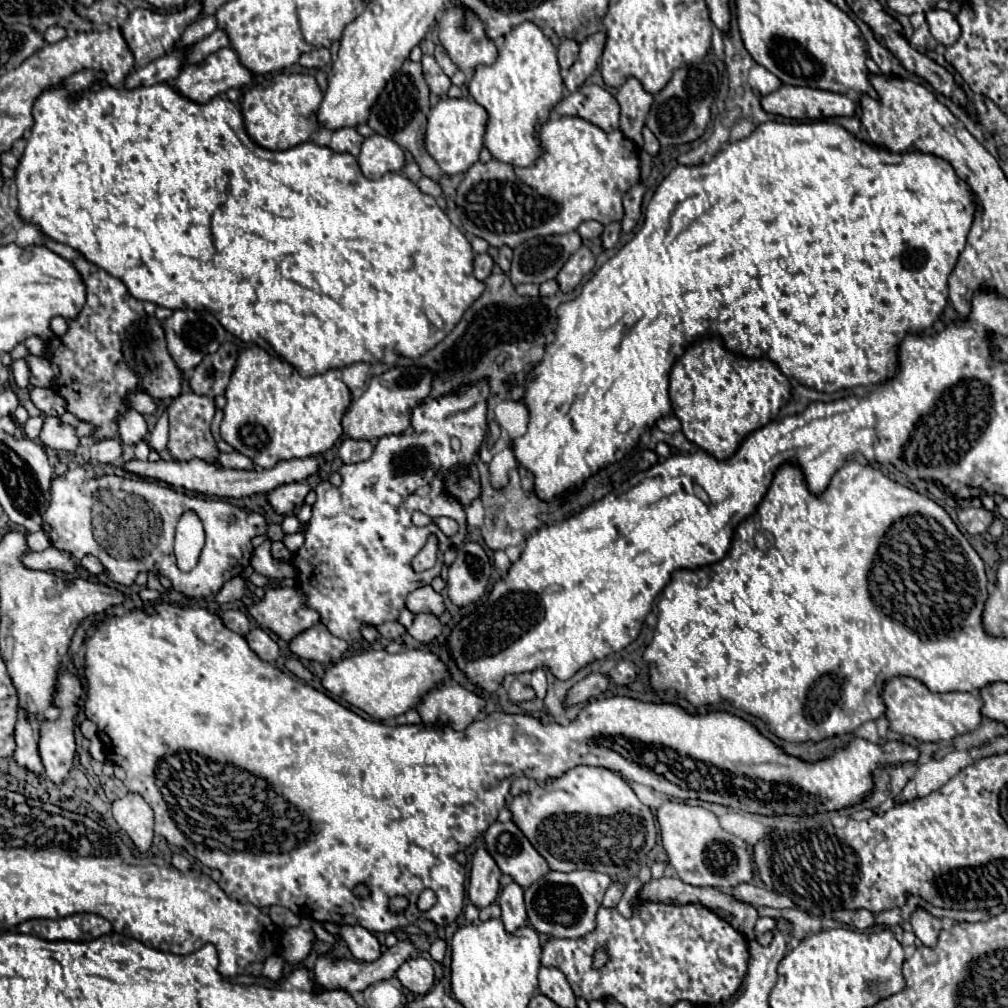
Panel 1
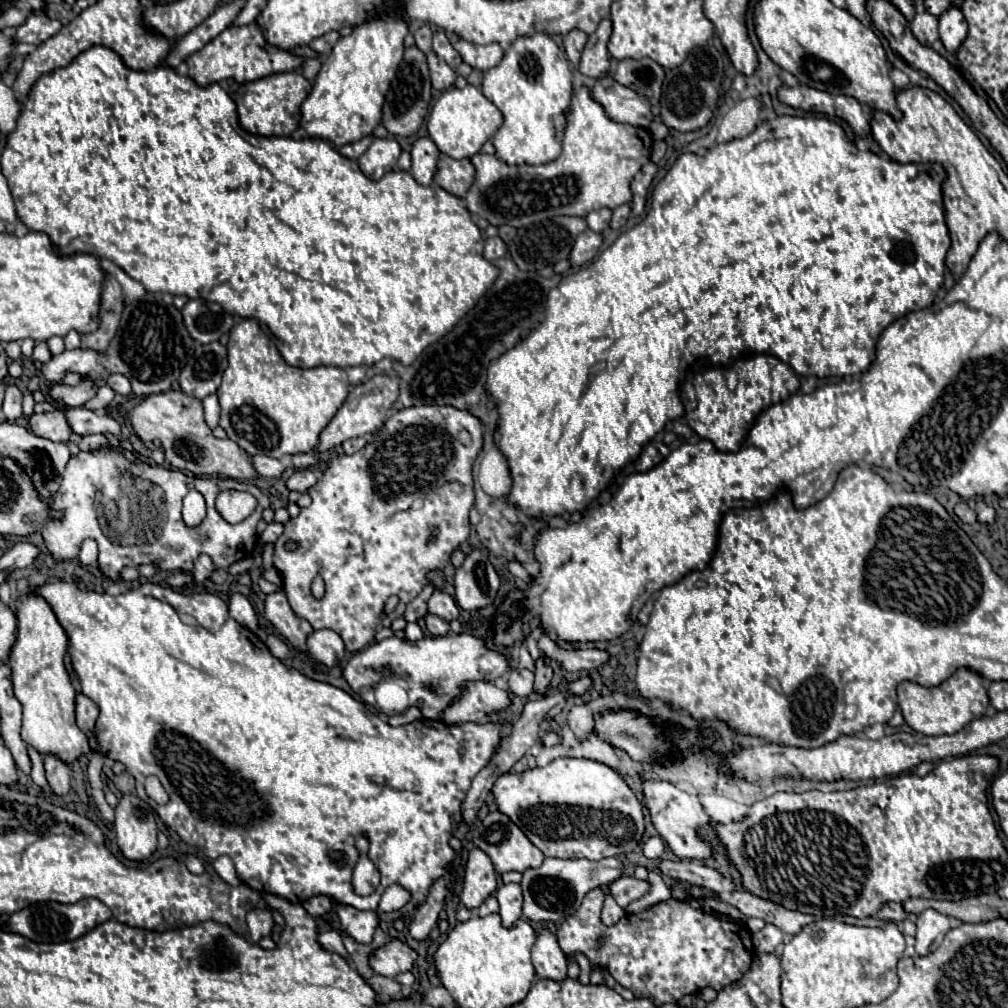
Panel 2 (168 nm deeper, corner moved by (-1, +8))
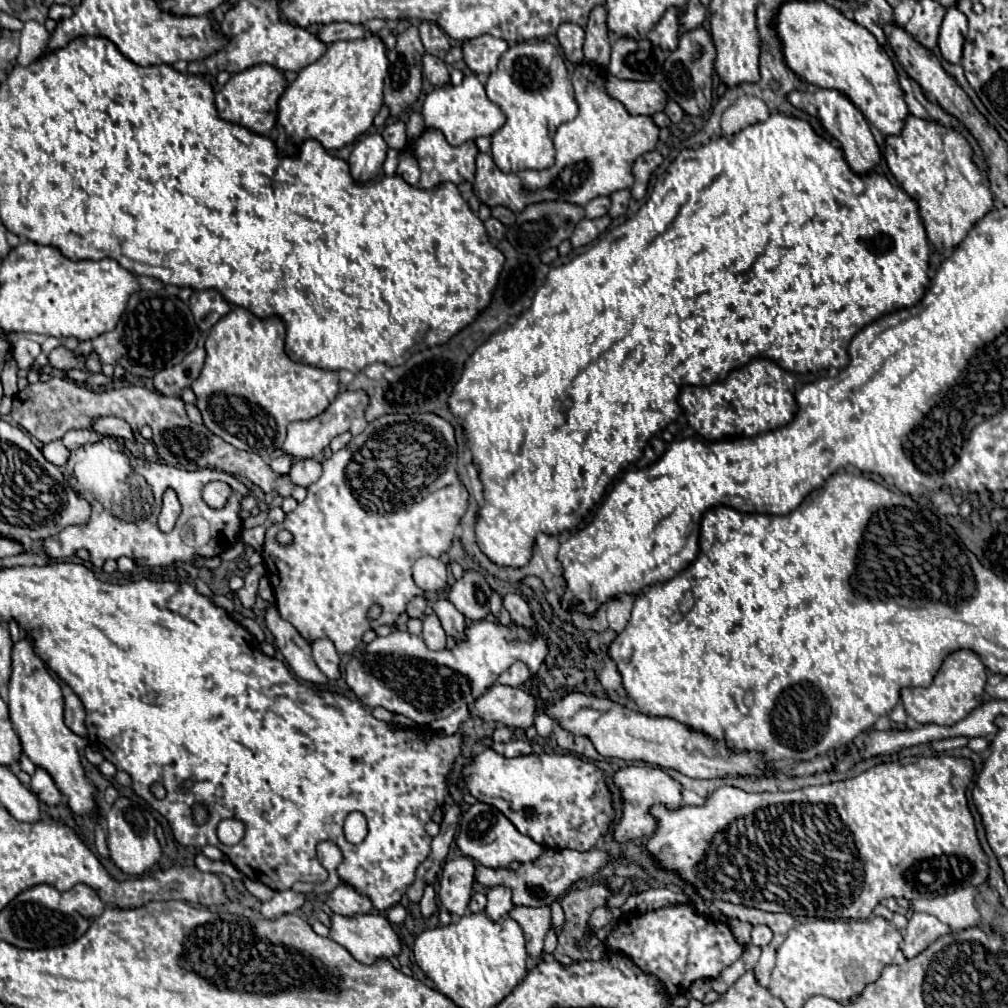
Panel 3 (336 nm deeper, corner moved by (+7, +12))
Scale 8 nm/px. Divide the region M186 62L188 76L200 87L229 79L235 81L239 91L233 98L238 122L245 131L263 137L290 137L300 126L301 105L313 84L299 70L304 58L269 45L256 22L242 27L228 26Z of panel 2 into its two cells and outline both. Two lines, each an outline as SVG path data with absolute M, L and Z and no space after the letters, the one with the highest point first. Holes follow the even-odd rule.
M254 22L242 27L228 26L205 47L193 53L186 62L189 66L188 76L193 79L193 82L200 87L208 87L213 83L225 83L229 79L233 79L237 85L240 85L274 73L298 70L304 58L269 45L259 25Z
M300 70L274 73L267 77L242 83L233 98L237 107L238 122L245 131L263 137L290 137L300 126L301 105L312 91L312 82L307 81Z

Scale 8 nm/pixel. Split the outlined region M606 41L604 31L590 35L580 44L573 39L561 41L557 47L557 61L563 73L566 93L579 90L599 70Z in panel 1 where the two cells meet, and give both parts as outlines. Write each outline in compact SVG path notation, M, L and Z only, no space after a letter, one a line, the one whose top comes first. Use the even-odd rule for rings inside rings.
M598 32L587 37L583 43L580 43L580 51L575 63L570 70L563 73L563 83L566 93L579 90L582 85L596 70L599 70L601 55L604 50L607 36L605 32Z
M564 39L561 42L559 47L557 47L557 61L562 73L565 73L575 63L580 51L580 45L573 39Z

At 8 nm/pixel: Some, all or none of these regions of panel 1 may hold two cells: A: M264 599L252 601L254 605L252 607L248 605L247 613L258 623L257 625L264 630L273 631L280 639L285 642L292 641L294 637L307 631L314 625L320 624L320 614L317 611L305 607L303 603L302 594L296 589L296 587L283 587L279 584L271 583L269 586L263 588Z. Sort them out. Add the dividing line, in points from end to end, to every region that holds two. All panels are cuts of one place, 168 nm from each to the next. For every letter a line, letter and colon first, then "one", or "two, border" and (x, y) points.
A: one

